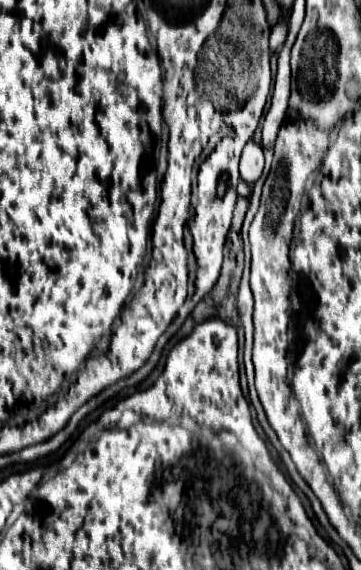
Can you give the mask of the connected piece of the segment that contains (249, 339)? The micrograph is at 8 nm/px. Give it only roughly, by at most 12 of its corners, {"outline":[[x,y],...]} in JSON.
{"outline":[[247,276],[239,288],[245,348],[253,344],[253,294]]}

